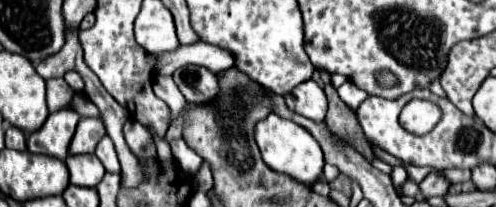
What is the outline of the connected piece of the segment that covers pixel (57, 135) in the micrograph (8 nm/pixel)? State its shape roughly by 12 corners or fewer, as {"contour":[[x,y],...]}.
{"contour":[[50,113],[40,131],[28,135],[28,151],[68,157],[80,115]]}

